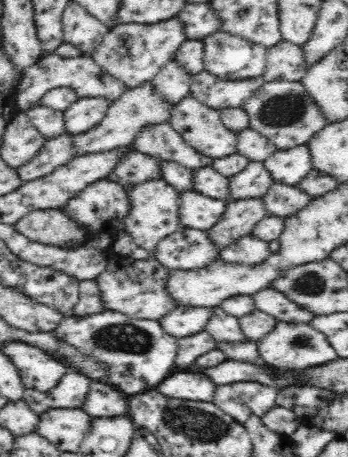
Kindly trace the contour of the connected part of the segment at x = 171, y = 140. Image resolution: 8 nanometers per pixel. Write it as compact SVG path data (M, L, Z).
M168 122L142 126L133 149L162 161L173 161L190 170L211 167L213 159L191 148Z

